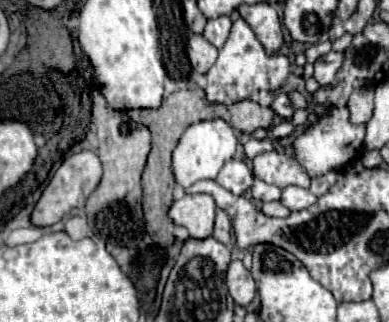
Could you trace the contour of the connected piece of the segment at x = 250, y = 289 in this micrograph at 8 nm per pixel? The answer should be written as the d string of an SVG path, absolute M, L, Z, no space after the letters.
M233 260L231 266L227 268L227 286L231 298L239 306L249 306L257 294L257 284L241 260Z

